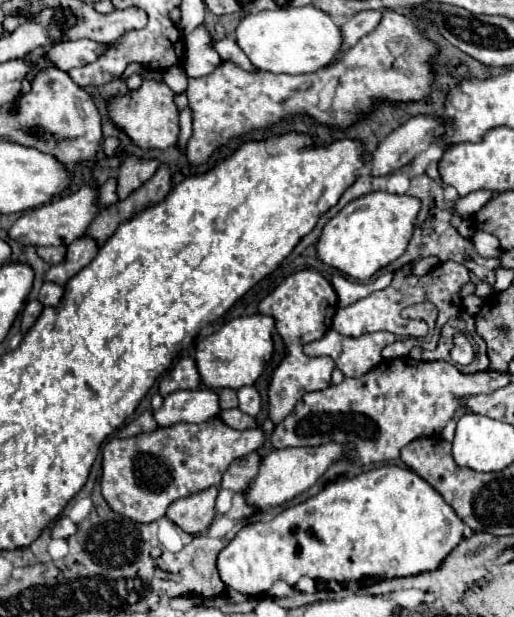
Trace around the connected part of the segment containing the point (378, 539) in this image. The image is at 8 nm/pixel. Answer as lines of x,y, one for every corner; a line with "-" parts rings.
385,464
347,480
329,482
317,496
283,510
271,522
253,522
239,530
239,534
221,550
217,568
227,588
243,594
263,594
273,582
283,580
295,584
301,576
321,580
365,580
365,578
399,578
419,572
435,570
439,562
463,538
463,522
455,510
419,478
413,470
395,464

